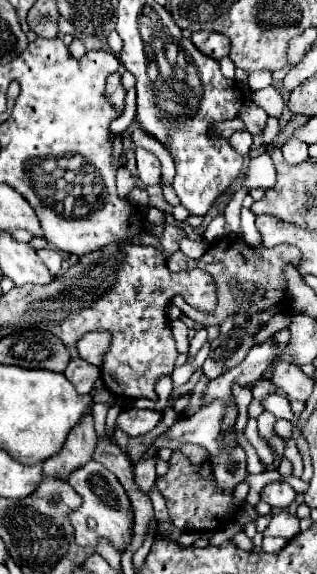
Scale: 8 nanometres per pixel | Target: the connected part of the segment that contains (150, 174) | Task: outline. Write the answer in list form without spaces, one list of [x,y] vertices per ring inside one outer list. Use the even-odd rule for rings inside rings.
[[[137,148],[137,174],[147,186],[159,184],[161,182],[159,158],[145,148]]]

